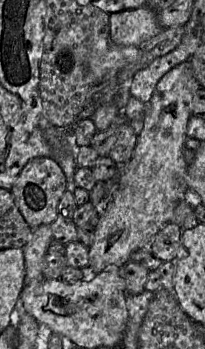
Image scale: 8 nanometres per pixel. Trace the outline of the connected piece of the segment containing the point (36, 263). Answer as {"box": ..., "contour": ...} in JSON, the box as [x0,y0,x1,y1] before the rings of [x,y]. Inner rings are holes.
{"box":[22,225,53,287],"contour":[[[41,225],[32,230],[28,243],[22,248],[25,262],[24,287],[31,281],[44,280],[42,266],[48,247],[53,240],[51,225]]]}

